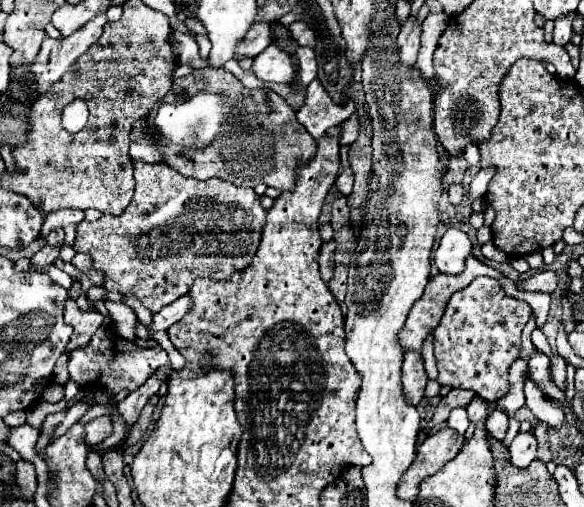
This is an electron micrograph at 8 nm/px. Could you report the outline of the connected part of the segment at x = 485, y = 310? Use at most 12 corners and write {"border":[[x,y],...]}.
{"border":[[490,277],[434,331],[438,383],[502,399],[532,309]]}

